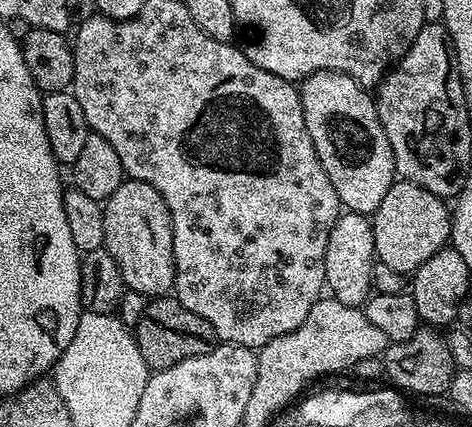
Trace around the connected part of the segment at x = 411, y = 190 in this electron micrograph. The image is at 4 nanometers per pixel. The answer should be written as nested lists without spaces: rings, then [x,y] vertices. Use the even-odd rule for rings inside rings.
[[[403,179],[393,181],[390,191],[382,203],[370,215],[374,231],[376,259],[394,267],[394,271],[405,275],[416,272],[430,255],[449,244],[452,235],[452,214],[445,198],[434,195],[422,187]]]

